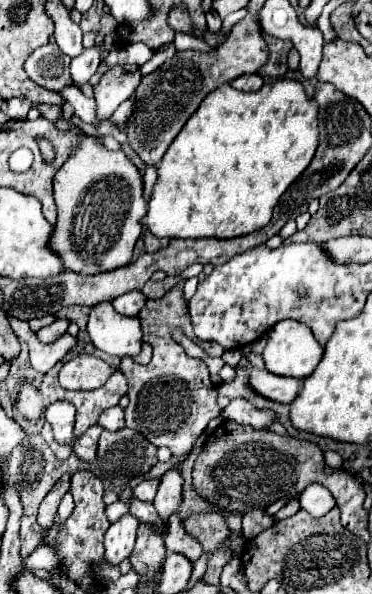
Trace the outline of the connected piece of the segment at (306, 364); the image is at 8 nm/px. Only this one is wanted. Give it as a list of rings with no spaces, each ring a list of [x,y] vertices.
[[[282,320],[268,332],[268,344],[262,352],[264,366],[268,372],[276,376],[292,376],[292,378],[306,378],[314,372],[318,362],[322,360],[324,348],[314,340],[312,330],[296,320]]]

